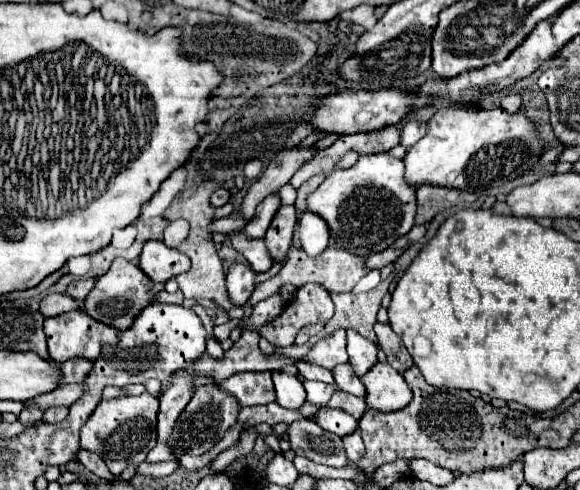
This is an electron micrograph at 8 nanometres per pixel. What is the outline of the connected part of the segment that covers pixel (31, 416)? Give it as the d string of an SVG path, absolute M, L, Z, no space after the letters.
M27 407L27 409L23 409L23 411L21 411L19 421L21 421L23 425L35 425L35 423L39 423L39 421L41 421L41 415L43 415L43 411L41 411L41 409Z

